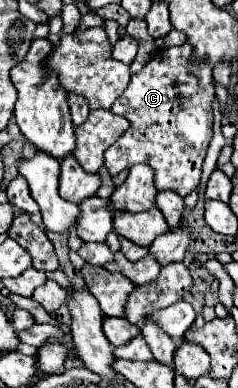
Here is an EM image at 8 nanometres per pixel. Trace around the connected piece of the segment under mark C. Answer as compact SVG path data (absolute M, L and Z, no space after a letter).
M172 46L166 50L156 50L152 60L132 76L126 90L116 98L112 112L128 118L132 124L130 128L106 150L106 168L112 176L122 172L124 168L132 168L138 162L144 162L156 170L156 188L158 190L172 190L180 196L190 194L198 188L202 176L202 162L206 156L206 148L212 138L212 124L214 112L212 102L216 100L214 92L214 78L212 68L196 68L196 72L188 72L188 60L192 58L192 46Z

